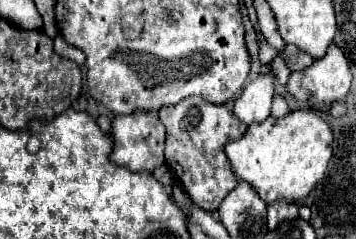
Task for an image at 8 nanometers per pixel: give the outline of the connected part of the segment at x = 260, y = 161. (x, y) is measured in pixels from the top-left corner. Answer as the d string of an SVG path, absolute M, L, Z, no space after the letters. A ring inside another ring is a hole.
M295 108L283 118L269 116L265 122L251 124L243 138L233 140L225 146L225 152L233 164L237 178L253 184L255 190L259 192L259 196L267 204L275 202L275 198L295 198L295 202L297 202L297 200L305 198L317 182L323 180L329 158L333 156L333 130L317 112L307 110L307 108Z

